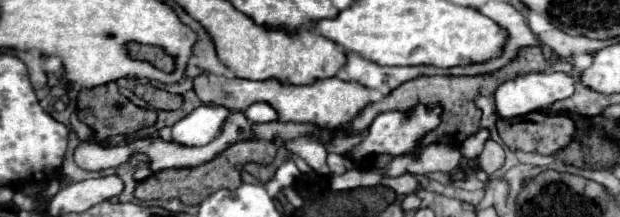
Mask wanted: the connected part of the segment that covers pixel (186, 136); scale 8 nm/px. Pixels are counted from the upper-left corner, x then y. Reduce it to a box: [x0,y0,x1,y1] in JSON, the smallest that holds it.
[172,106,230,146]

